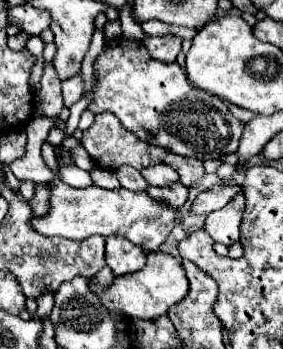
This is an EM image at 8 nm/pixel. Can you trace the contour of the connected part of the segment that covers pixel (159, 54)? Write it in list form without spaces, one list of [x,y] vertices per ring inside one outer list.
[[[164,34],[164,36],[146,36],[144,40],[150,56],[154,60],[160,60],[160,62],[174,62],[178,52],[180,52],[180,46],[182,46],[182,38],[178,36],[172,36],[172,34]]]

